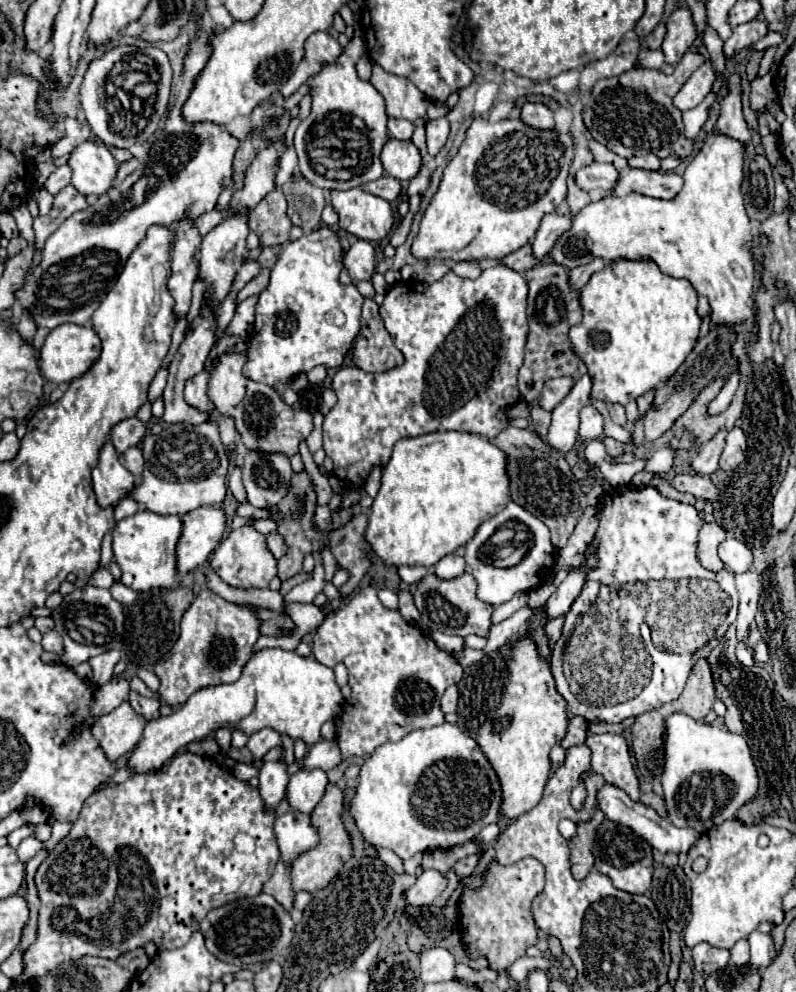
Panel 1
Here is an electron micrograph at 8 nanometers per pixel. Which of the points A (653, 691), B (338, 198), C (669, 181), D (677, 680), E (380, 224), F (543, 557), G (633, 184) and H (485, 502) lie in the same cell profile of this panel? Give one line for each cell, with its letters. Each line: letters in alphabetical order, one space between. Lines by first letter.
A D
B E
C G
F
H

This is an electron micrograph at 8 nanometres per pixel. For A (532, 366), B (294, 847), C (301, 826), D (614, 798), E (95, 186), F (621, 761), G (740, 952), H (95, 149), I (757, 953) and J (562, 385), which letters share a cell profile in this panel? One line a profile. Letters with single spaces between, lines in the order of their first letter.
A
B C
D
E H
F
G
I
J

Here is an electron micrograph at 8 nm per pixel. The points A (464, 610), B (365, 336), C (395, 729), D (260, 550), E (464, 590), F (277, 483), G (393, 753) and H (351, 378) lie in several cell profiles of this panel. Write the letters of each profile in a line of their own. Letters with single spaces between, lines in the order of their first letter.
A E
B
C
D
F
G
H

